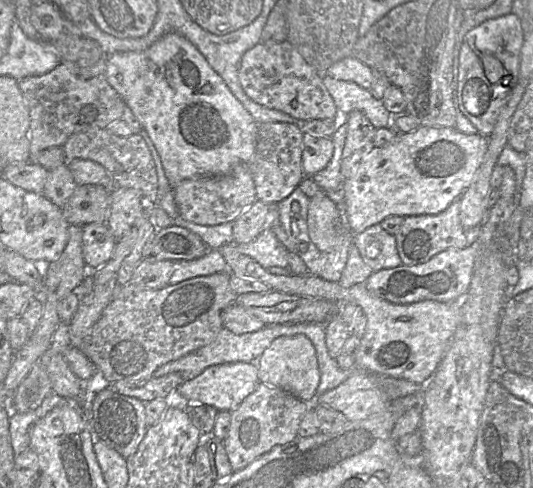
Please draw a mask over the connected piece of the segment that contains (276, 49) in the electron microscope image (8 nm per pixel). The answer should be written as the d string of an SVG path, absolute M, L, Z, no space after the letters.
M287 41L274 44L259 42L246 51L239 65L238 79L252 101L286 113L298 121L342 117L322 82L321 74Z

